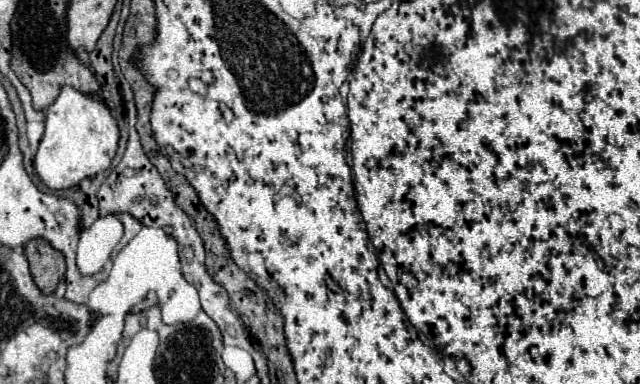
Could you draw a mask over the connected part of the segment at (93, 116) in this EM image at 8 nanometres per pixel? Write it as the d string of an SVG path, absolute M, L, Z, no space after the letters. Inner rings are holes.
M66 85L46 109L46 131L34 157L34 169L48 189L70 189L82 179L94 177L110 167L118 149L118 139L118 125L108 107Z

